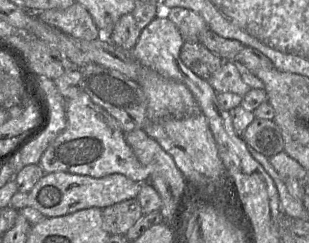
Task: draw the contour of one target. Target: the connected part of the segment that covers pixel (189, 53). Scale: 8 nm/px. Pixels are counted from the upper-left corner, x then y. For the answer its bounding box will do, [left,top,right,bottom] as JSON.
[180,40,224,80]

